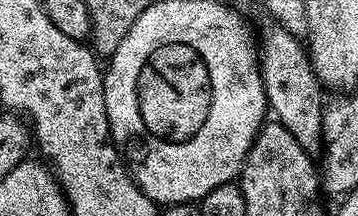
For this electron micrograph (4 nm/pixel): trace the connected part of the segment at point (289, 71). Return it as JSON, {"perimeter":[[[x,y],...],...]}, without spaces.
{"perimeter":[[[267,22],[263,28],[263,37],[259,36],[257,40],[257,53],[259,74],[263,79],[270,115],[281,126],[285,126],[285,130],[289,130],[297,142],[301,142],[304,150],[312,154],[318,153],[323,146],[324,89],[313,70],[304,41],[289,34],[289,30],[280,24]]]}

